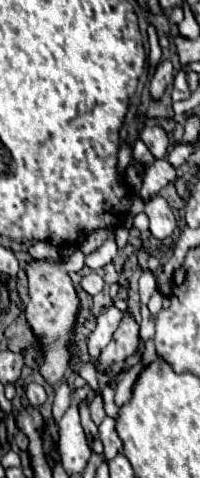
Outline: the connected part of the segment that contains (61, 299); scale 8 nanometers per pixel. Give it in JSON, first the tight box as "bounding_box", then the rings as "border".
{"bounding_box":[25,251,85,384],"border":[[[76,251],[73,255],[61,260],[31,260],[25,268],[29,278],[29,296],[31,302],[25,308],[27,322],[31,324],[33,332],[41,336],[43,346],[43,364],[41,374],[49,384],[59,382],[59,376],[69,368],[69,340],[71,328],[75,322],[75,314],[79,310],[79,298],[71,284],[69,271],[79,271],[85,266],[85,255]]]}

